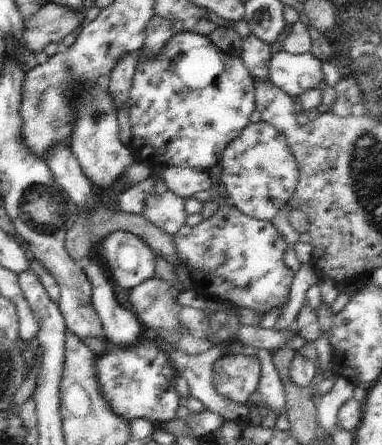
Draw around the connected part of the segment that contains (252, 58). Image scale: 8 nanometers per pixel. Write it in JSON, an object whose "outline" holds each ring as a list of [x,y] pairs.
{"outline":[[[248,35],[242,37],[242,61],[246,65],[246,69],[250,71],[252,79],[256,83],[260,81],[268,81],[268,61],[270,61],[272,53],[270,53],[270,45],[264,43],[262,39]]]}

